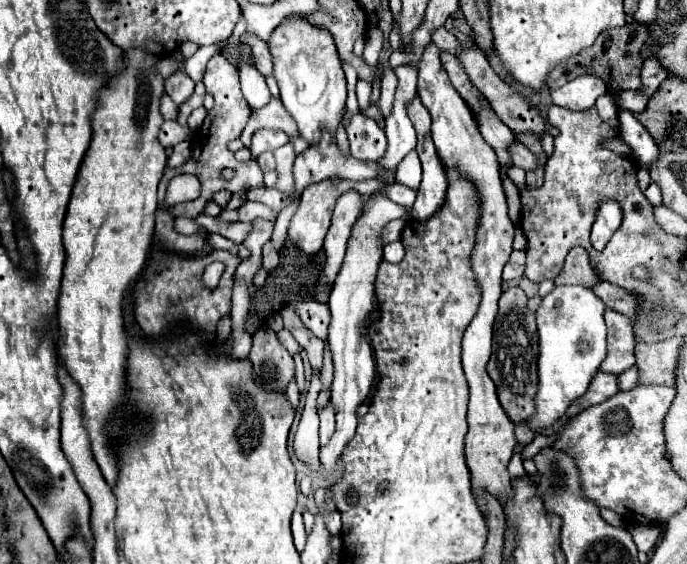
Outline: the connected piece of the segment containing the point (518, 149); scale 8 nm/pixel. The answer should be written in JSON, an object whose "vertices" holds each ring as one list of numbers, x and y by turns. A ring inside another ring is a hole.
{"vertices":[[514,141,514,145,510,147,510,153,512,153,512,161,516,167,524,169,524,171,534,171,538,165,536,165,536,157,530,153,530,149,526,145,522,145,520,141]]}

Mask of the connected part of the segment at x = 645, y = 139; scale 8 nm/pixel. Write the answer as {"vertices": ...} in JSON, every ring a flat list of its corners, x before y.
{"vertices":[[620,109,618,117,620,117,622,141,632,149,632,153,640,161,640,165,648,169,652,165,652,161,658,157,658,145,648,135,648,131,640,125,640,121,634,117,632,111]]}

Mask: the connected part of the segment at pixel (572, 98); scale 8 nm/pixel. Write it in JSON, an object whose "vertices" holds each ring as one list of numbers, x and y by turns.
{"vertices":[[584,75,568,81,562,89,552,91,552,101,554,105,560,105,564,109,582,111,582,109,592,109,596,99,604,93,606,93,604,81,600,81,594,75]]}

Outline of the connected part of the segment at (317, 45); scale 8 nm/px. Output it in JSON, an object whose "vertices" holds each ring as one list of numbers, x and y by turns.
{"vertices":[[288,15,272,31,268,45,274,57,274,77,280,87,282,103,294,117,300,137,314,145,320,141,322,129,336,135,336,127,346,105,346,79,330,33,316,29,316,25,308,25,304,15]]}

